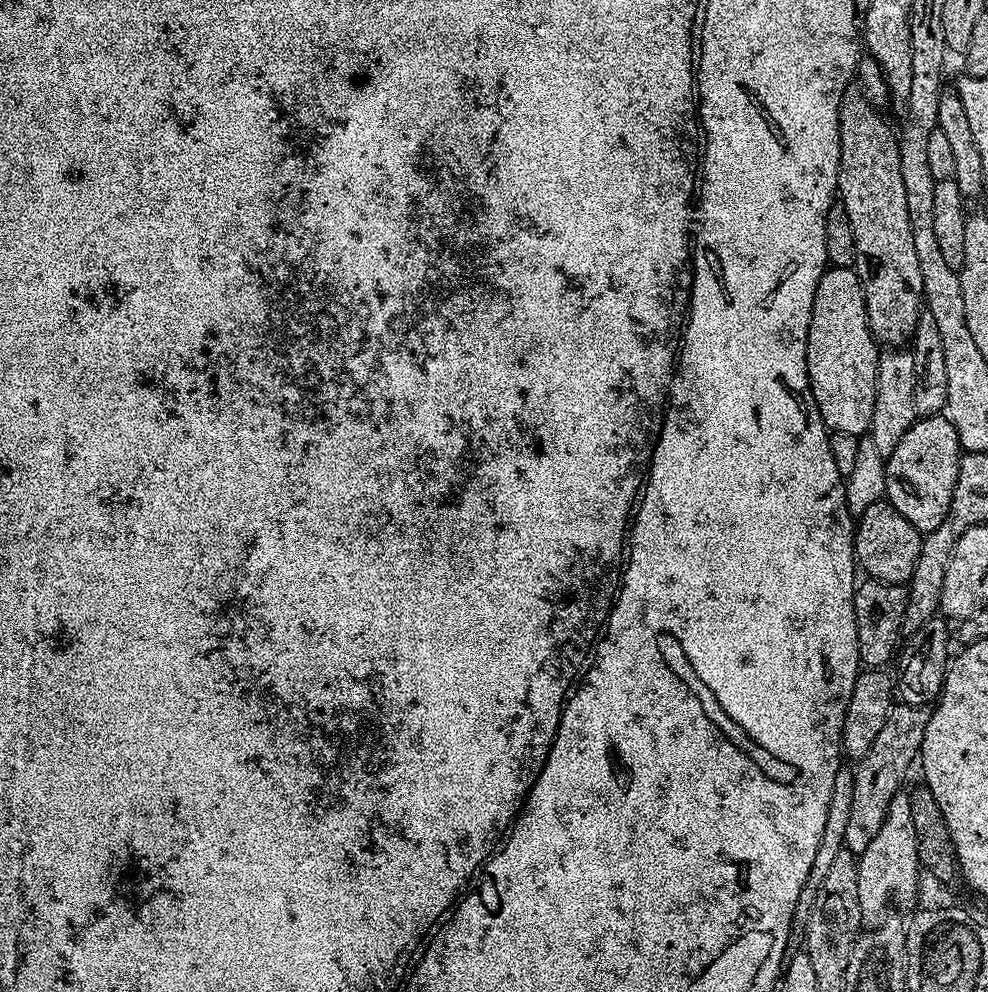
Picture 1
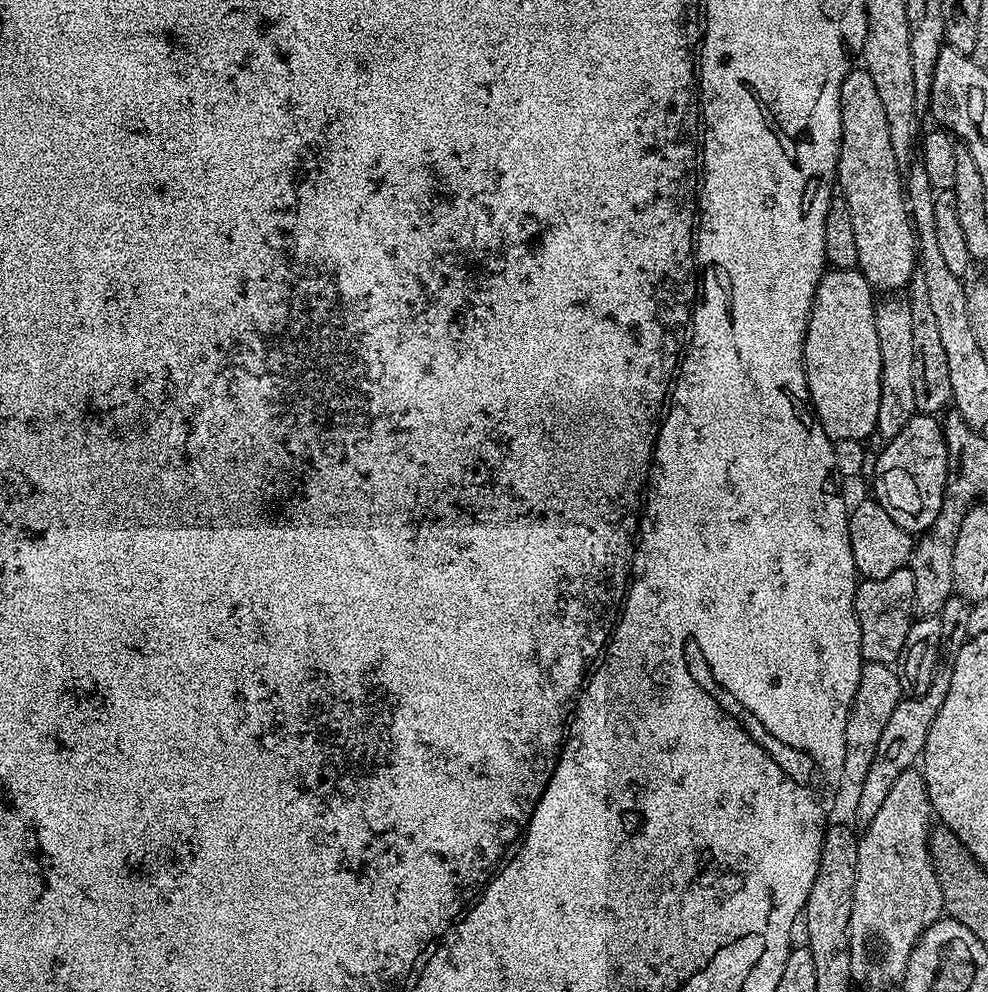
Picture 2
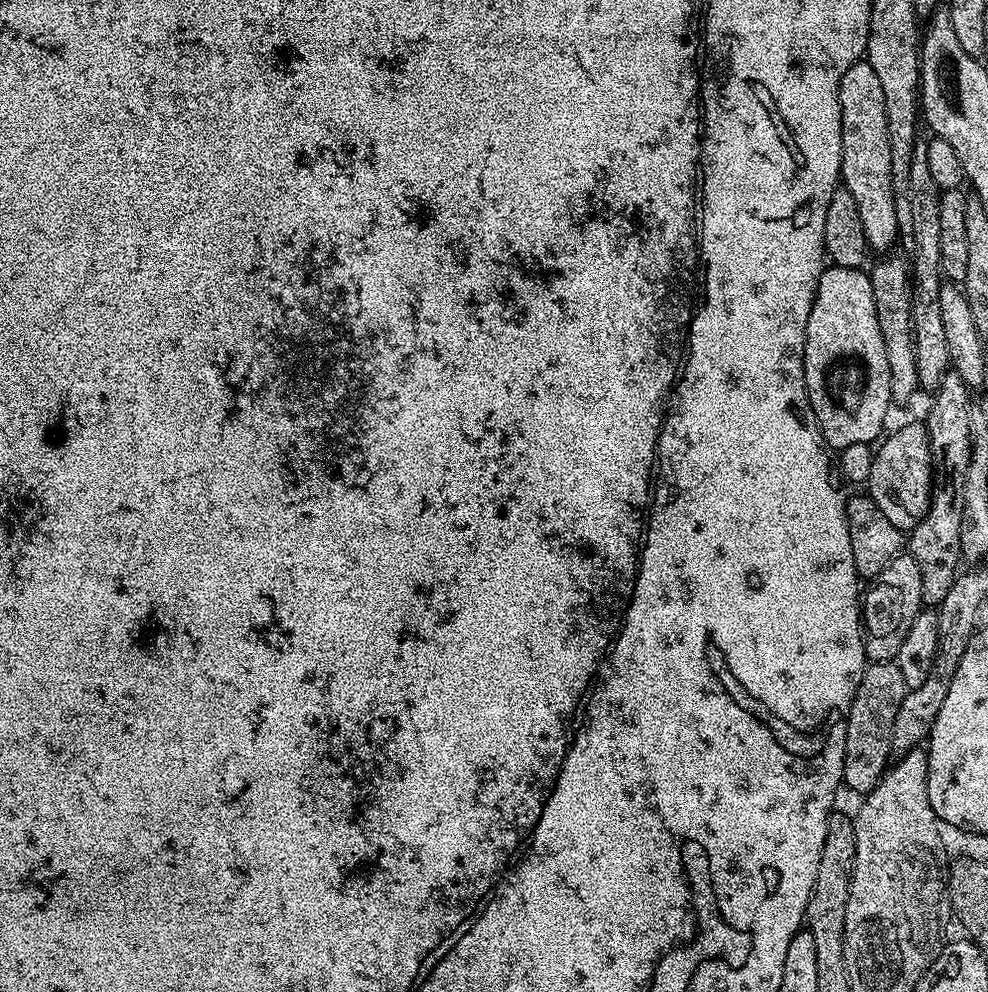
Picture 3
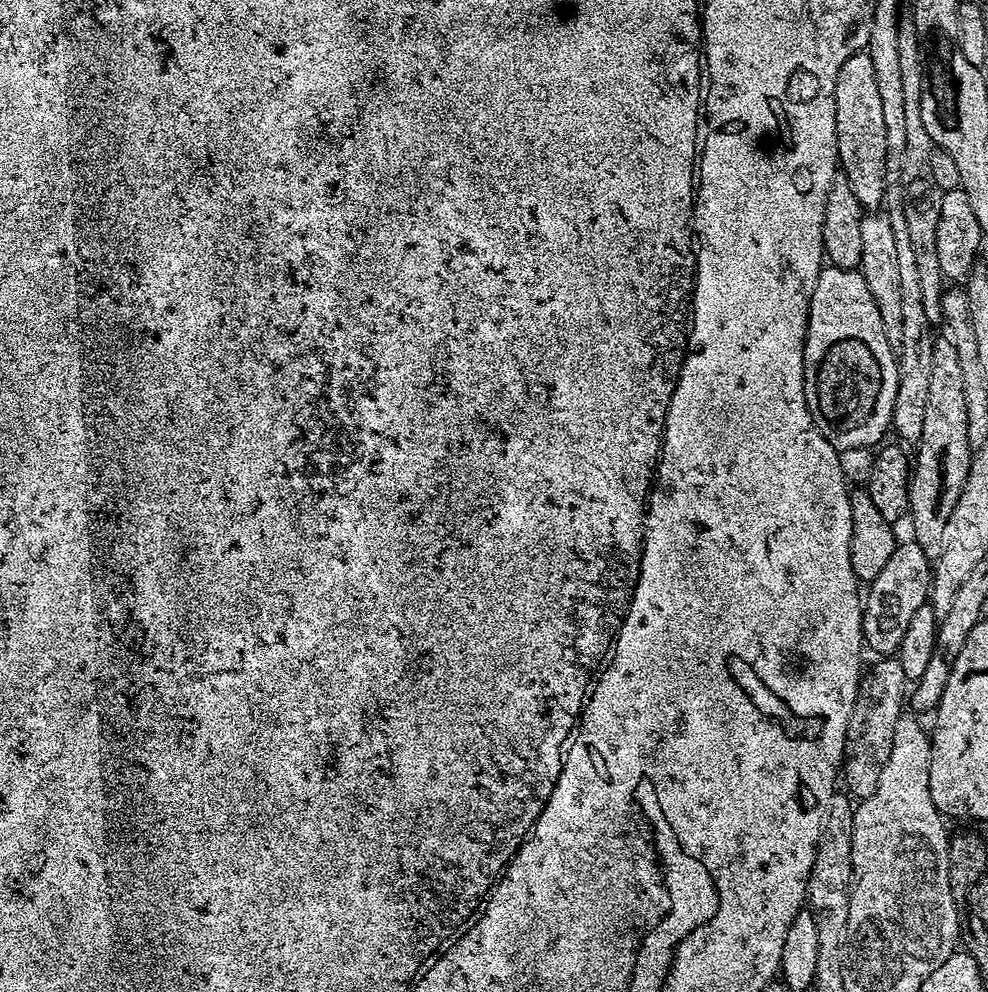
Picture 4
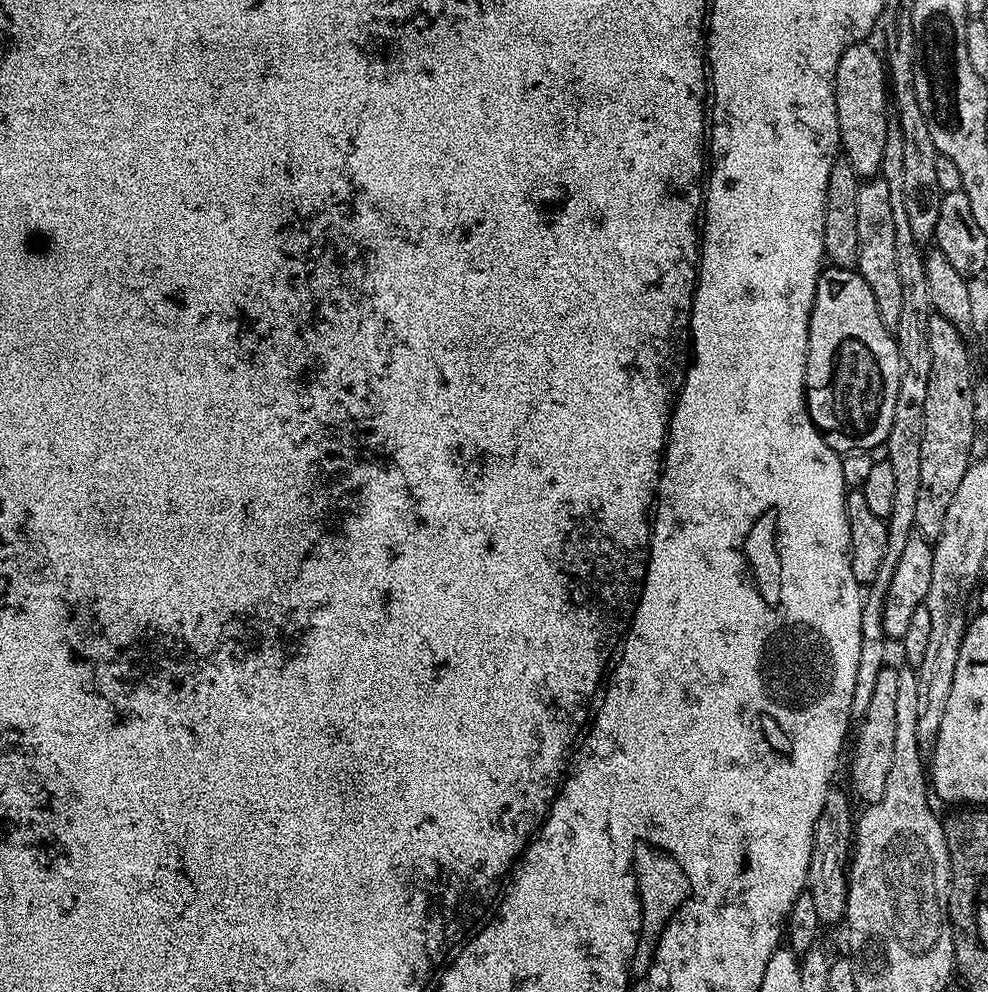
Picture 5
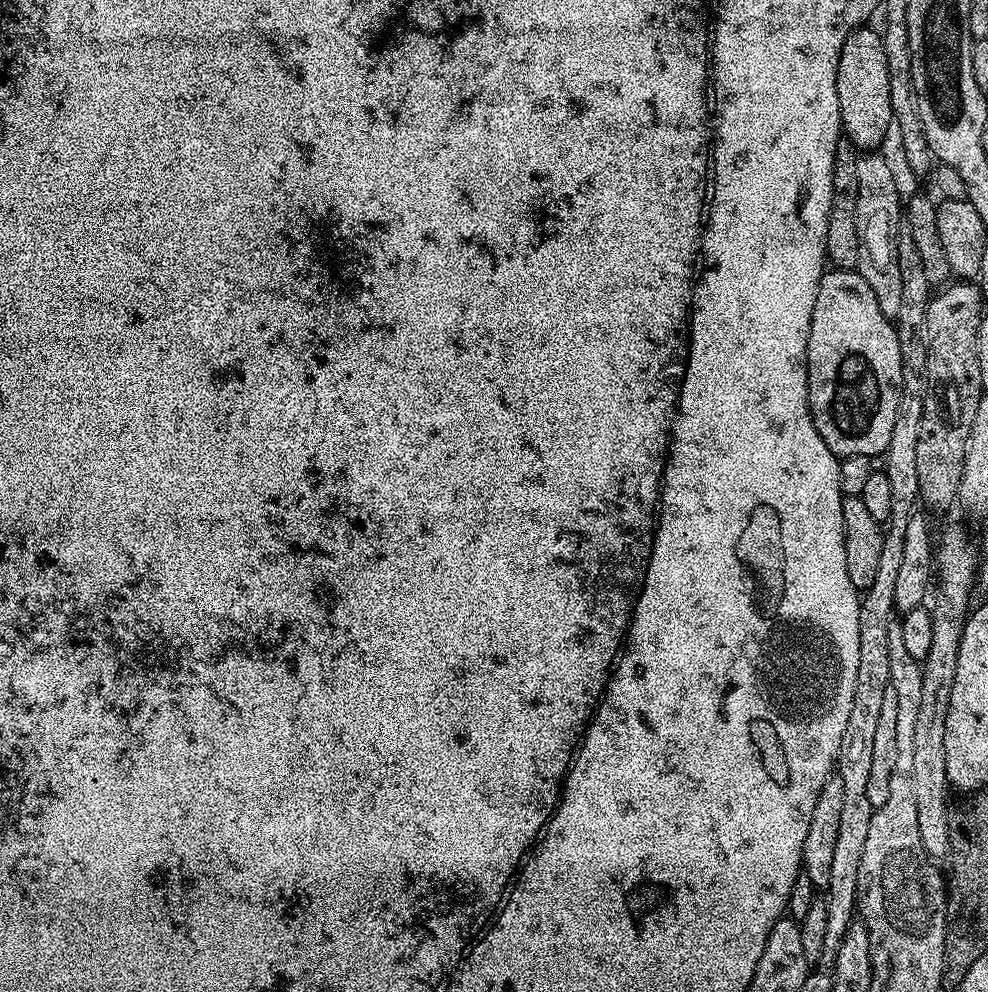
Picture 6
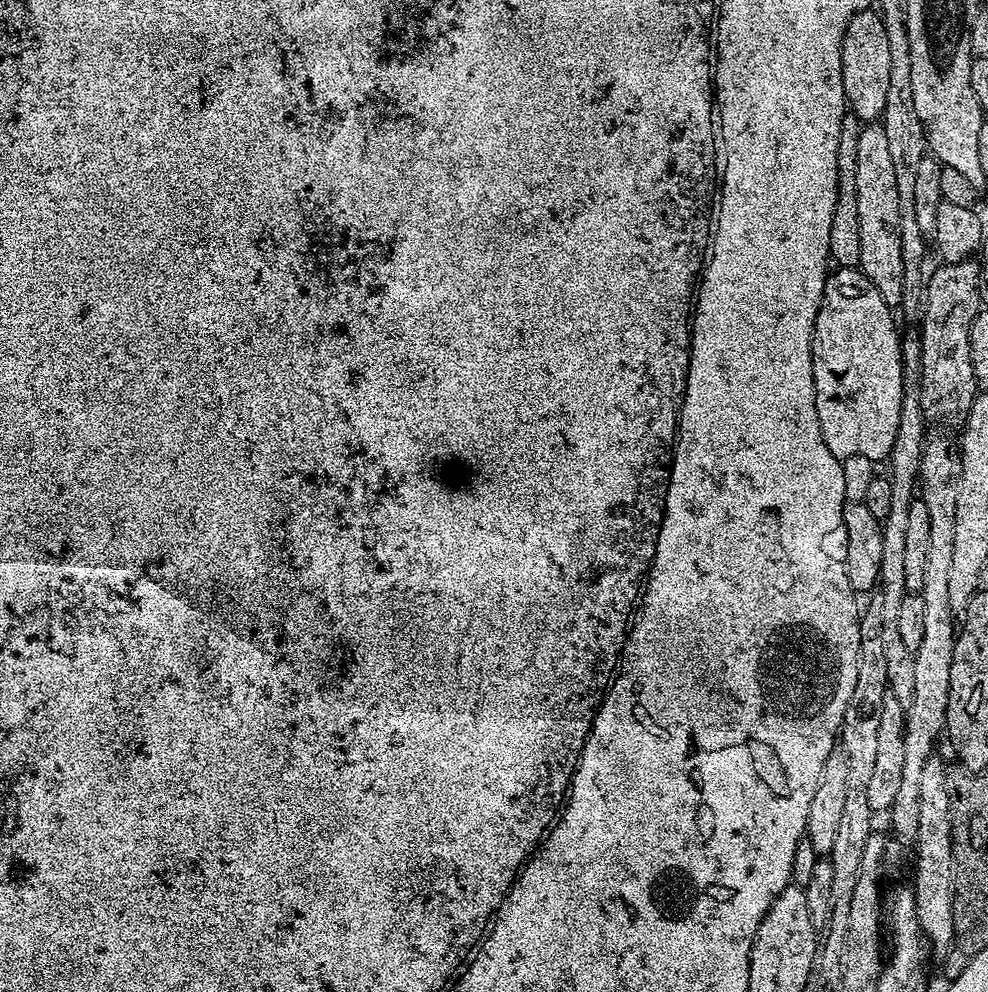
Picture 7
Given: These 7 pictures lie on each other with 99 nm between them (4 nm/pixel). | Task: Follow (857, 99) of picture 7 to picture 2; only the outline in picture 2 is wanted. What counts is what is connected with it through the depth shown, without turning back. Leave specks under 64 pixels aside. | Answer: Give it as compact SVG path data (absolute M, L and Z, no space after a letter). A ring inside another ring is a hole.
M856 66L846 74L840 91L840 113L842 134L836 175L839 191L844 197L846 206L850 206L850 218L854 225L854 243L858 245L858 271L870 281L873 289L907 289L912 281L913 272L918 268L916 230L912 226L912 215L908 212L906 180L890 146L890 126L886 122L882 97L878 95L878 90L874 87L874 78L870 78L867 68Z

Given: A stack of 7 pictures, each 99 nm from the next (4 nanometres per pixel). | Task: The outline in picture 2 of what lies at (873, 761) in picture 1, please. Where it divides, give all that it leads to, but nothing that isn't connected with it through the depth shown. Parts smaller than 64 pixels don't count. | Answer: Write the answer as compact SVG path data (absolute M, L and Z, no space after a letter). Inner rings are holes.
M953 595L942 606L940 611L940 625L944 628L944 638L940 650L940 657L936 663L936 673L930 682L930 690L921 696L902 698L898 706L894 706L894 714L890 714L890 722L886 722L886 730L882 730L882 738L878 738L878 750L874 754L874 763L870 766L870 774L866 774L864 781L858 785L860 797L856 800L856 816L861 825L868 825L878 814L886 794L890 794L890 786L894 786L898 774L913 767L921 759L924 743L930 734L930 726L934 718L938 718L938 710L942 710L942 702L946 702L946 694L950 694L950 678L954 678L954 662L958 650L968 641L966 622L970 615L972 604L962 596Z

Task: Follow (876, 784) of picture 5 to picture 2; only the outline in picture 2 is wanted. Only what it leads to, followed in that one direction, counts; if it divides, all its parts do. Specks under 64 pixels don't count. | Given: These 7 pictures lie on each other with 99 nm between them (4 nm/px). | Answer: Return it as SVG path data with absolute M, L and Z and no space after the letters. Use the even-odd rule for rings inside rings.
M865 663L861 667L858 690L846 718L845 781L853 780L853 785L858 786L864 781L866 774L870 774L870 766L874 763L874 754L878 750L878 738L882 738L882 730L886 730L886 722L890 722L890 714L894 714L894 706L898 706L903 696L904 691L893 665Z

